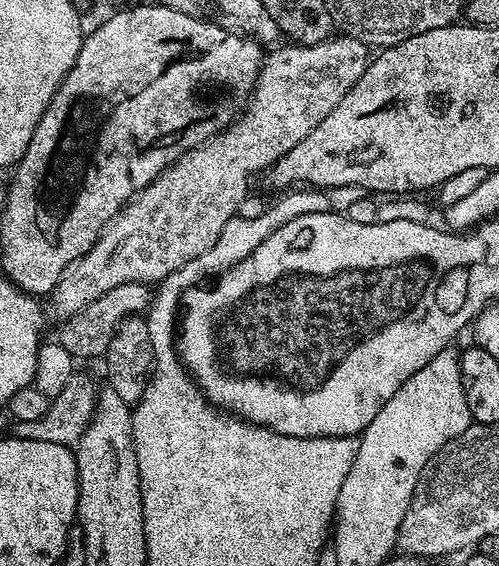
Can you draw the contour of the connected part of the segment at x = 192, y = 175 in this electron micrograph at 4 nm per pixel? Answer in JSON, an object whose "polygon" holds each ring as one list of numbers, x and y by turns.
{"polygon":[[344,34,326,39,324,43,318,43,312,47,304,47,302,45,283,46,276,46,272,50,276,51,272,55,270,52,264,58,263,66,259,68,259,75,255,79,253,98,244,106,235,122,226,131,219,132,212,139,206,139,200,147,195,147,192,151,186,151,173,166,165,168,148,187,142,187,132,198,131,202,127,206,122,207,119,213,108,221,106,227,103,228,99,235,99,240,95,242,93,247,77,261,73,261,67,266,65,273,61,273,57,285,52,289,49,296,49,302,51,302,51,307,49,303,50,314,52,311,59,318,59,321,66,321,73,318,77,313,81,313,81,309,85,309,85,305,93,305,93,301,97,301,105,293,109,293,109,289,117,289,117,285,125,285,126,283,158,285,162,279,169,277,169,273,181,269,181,265,193,261,193,257,201,257,201,253,205,253,205,249,209,249,209,245,213,245,213,241,217,241,217,237,221,235,221,229,225,229,227,222,236,214,240,202,252,190,251,178,254,177,255,171,259,171,259,173,266,172,267,168,272,167,278,159,285,157,285,153,289,153,289,149,293,149,293,145,305,141,305,137,309,137,309,133,313,129,317,129,317,125,321,125,321,121,325,121,325,117,329,117,329,113,333,113,333,105,337,105,337,101,341,101,341,97,345,97,345,93,349,93,349,89,353,89,353,85,361,77,361,73,365,73,369,62,369,48,367,44,356,39,350,39,349,36]]}

